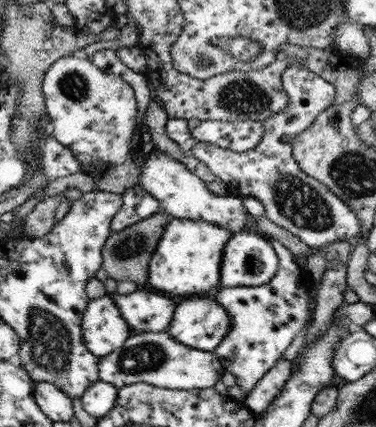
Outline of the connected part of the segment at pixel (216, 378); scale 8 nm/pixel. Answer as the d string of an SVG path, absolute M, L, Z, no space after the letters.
M168 331L134 333L123 343L121 348L100 357L98 362L99 381L113 384L118 390L124 385L133 385L139 382L170 390L214 389L215 384L222 381L224 371L224 366L213 351L205 352L189 348L189 346L177 342Z

